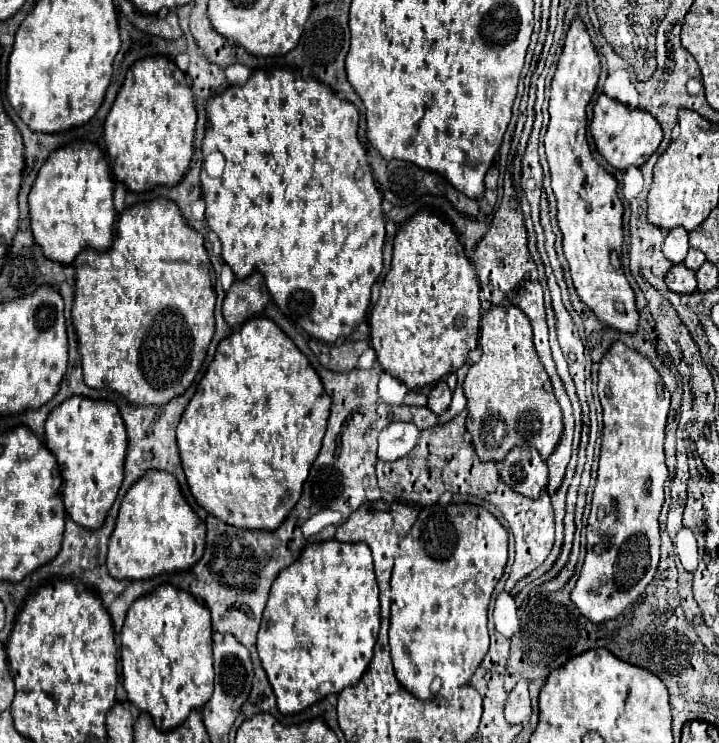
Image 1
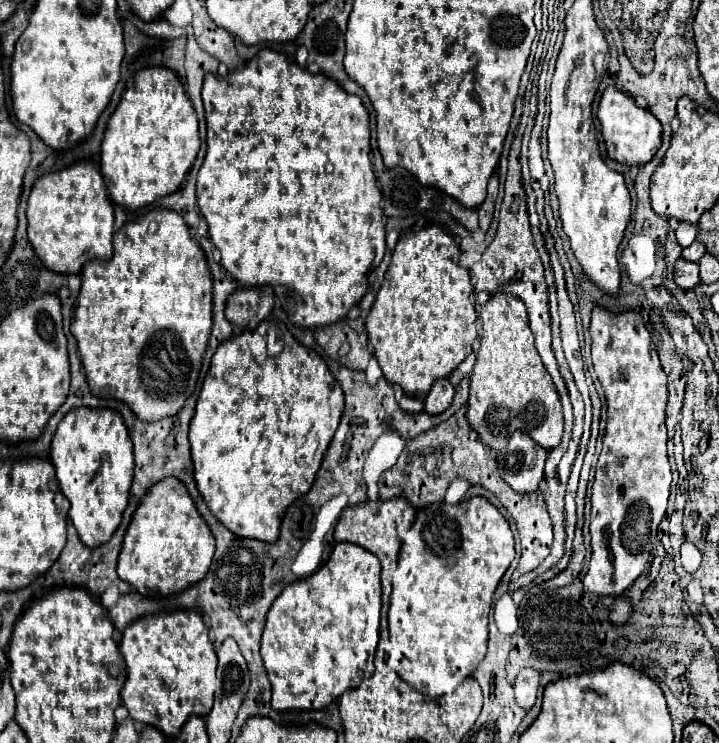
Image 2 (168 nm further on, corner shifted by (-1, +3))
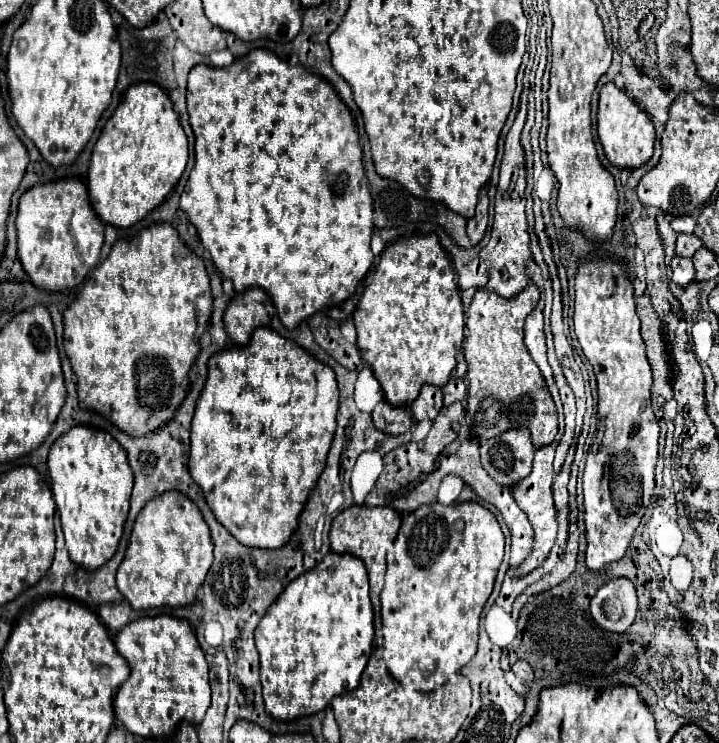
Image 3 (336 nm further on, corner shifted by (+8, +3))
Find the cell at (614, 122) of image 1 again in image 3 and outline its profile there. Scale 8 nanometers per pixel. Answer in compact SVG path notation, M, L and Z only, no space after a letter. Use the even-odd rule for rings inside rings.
M606 83L600 91L600 101L598 101L598 137L612 165L622 169L624 167L636 169L650 161L656 133L654 133L654 125L650 117L636 105L636 101L630 99L614 83Z

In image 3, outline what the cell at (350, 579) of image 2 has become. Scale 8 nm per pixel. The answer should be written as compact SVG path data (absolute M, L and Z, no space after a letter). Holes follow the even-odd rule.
M328 553L314 569L306 571L284 589L272 603L256 629L260 653L260 681L266 711L280 721L314 715L328 707L332 697L350 693L360 683L362 671L372 653L374 611L368 597L368 573L364 561L352 555Z

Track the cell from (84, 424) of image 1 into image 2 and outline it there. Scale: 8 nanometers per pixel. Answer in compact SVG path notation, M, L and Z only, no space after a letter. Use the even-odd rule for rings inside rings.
M85 407L69 411L53 435L51 461L57 469L61 493L71 503L69 519L79 539L89 547L107 543L121 523L133 479L133 443L121 415L109 409Z

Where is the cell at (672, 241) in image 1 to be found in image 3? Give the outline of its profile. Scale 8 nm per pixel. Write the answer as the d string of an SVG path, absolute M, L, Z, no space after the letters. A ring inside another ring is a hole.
M686 215L686 217L676 217L676 219L672 221L672 229L674 229L676 233L692 233L694 227L696 227L696 219L690 217L690 215Z

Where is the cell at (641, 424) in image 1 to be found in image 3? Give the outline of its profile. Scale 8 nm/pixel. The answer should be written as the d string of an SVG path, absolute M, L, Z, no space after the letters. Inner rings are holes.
M580 259L576 267L576 305L574 305L574 333L576 339L594 367L598 383L598 421L604 427L604 437L594 453L586 459L584 469L584 507L586 507L586 565L596 571L604 565L624 557L632 533L638 527L650 497L654 491L654 469L658 459L658 423L650 407L650 387L652 387L652 369L644 353L644 341L640 337L640 319L636 315L634 285L628 279L626 271L612 261L604 259Z

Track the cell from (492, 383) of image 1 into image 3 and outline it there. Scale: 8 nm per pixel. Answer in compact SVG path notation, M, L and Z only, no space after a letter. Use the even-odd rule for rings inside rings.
M528 285L512 299L504 299L488 289L478 289L466 309L466 337L462 343L468 361L468 407L466 413L472 421L472 433L486 441L508 429L528 429L534 447L550 445L558 431L556 407L538 365L532 361L524 339L522 327L526 317L540 301L538 285Z

